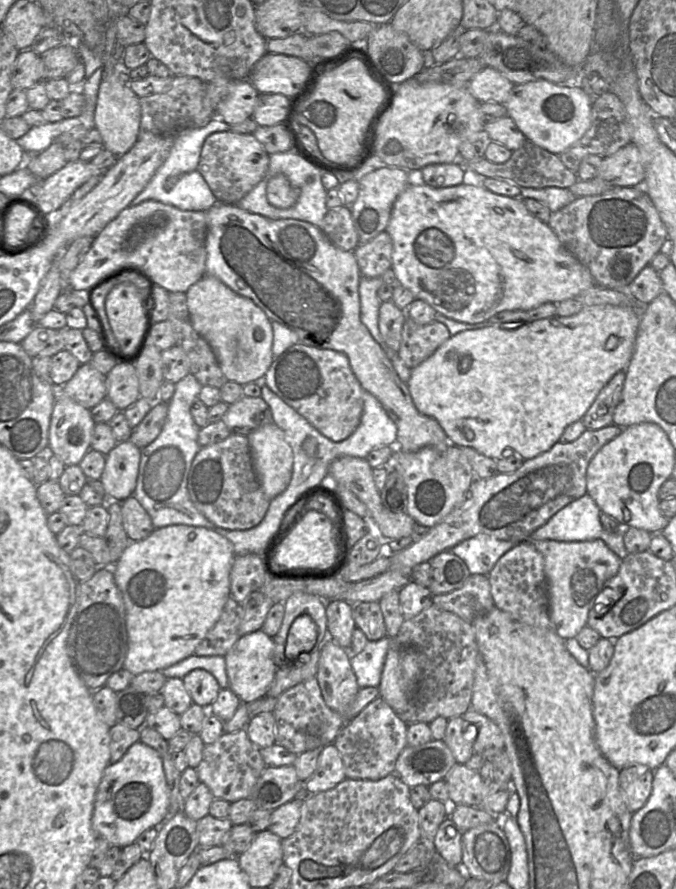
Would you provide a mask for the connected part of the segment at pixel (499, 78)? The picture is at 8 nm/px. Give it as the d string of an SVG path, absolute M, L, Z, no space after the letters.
M484 66L466 87L480 103L495 102L505 104L514 84L496 69Z

